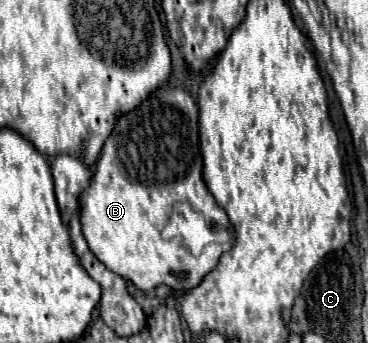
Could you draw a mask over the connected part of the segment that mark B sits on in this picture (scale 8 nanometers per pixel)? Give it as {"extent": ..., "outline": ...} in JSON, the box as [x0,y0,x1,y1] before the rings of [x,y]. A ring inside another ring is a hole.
{"extent":[81,84,229,292],"outline":[[[163,84],[141,106],[121,116],[111,136],[107,138],[97,162],[93,184],[81,196],[81,224],[85,228],[85,240],[89,248],[93,248],[93,254],[107,268],[113,268],[113,272],[125,276],[125,280],[131,280],[139,290],[153,290],[161,284],[169,286],[175,292],[193,290],[217,266],[219,254],[229,250],[229,244],[205,246],[203,252],[195,254],[183,244],[181,238],[163,240],[161,230],[169,224],[175,202],[189,202],[195,210],[199,210],[205,216],[205,226],[212,232],[229,228],[229,218],[225,216],[227,212],[209,194],[203,180],[197,102],[183,88],[171,88]]]}

